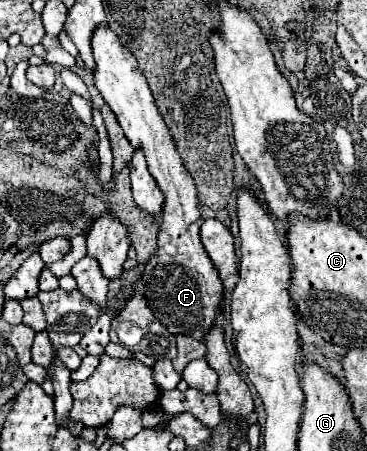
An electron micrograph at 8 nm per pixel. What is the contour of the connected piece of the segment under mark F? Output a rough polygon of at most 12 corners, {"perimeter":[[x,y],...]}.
{"perimeter":[[109,25],[95,87],[165,195],[143,295],[201,341],[223,285],[199,239],[195,183],[137,65]]}

